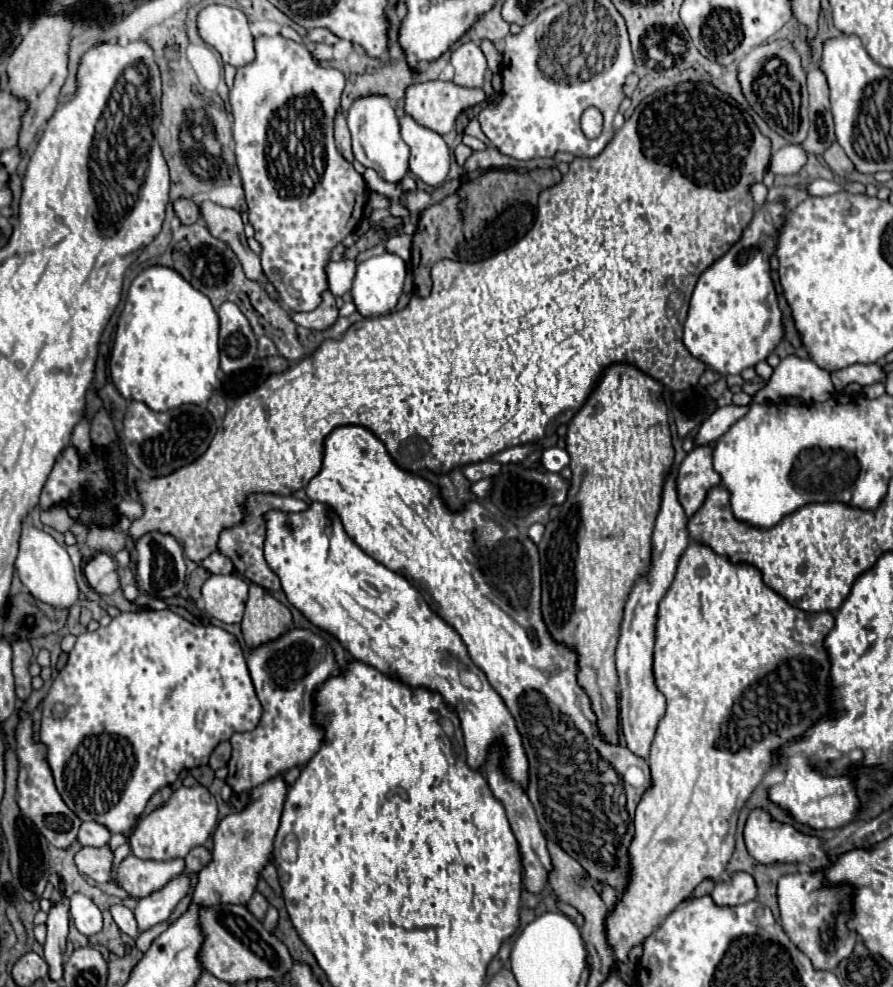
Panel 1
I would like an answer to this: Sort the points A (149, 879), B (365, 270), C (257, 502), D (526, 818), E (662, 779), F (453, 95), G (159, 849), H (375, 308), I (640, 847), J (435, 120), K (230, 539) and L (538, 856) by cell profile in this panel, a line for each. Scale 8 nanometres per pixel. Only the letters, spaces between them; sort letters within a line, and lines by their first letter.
A
B H
C K
D L
E I
F J
G

